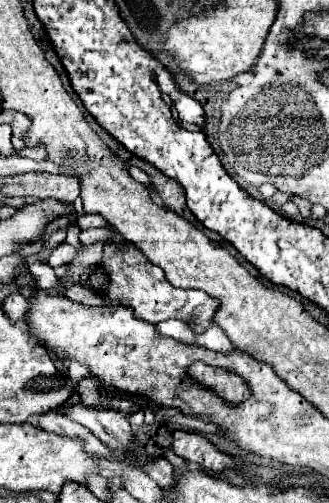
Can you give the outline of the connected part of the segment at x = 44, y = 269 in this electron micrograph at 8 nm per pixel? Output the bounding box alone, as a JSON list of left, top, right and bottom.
[29,261,60,290]

